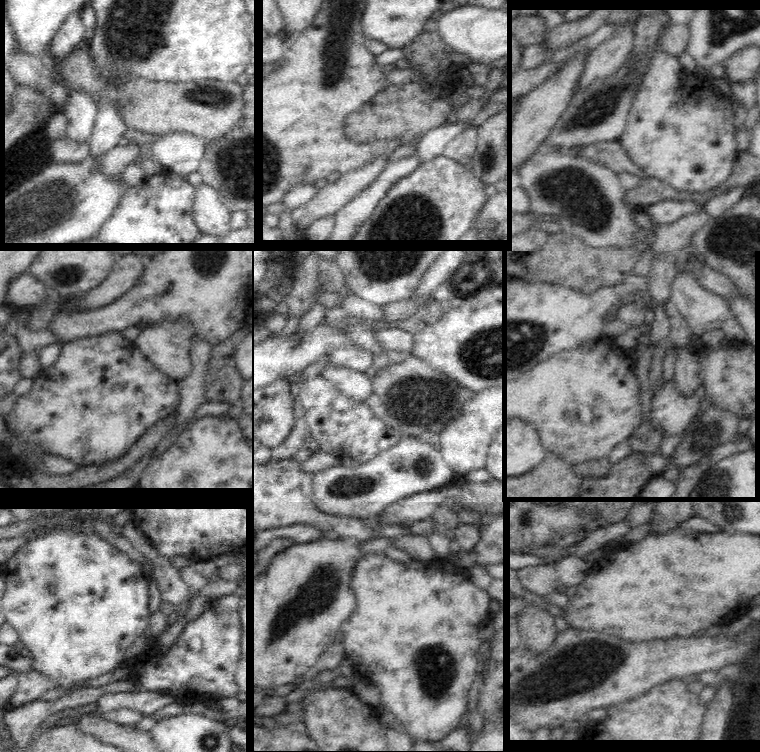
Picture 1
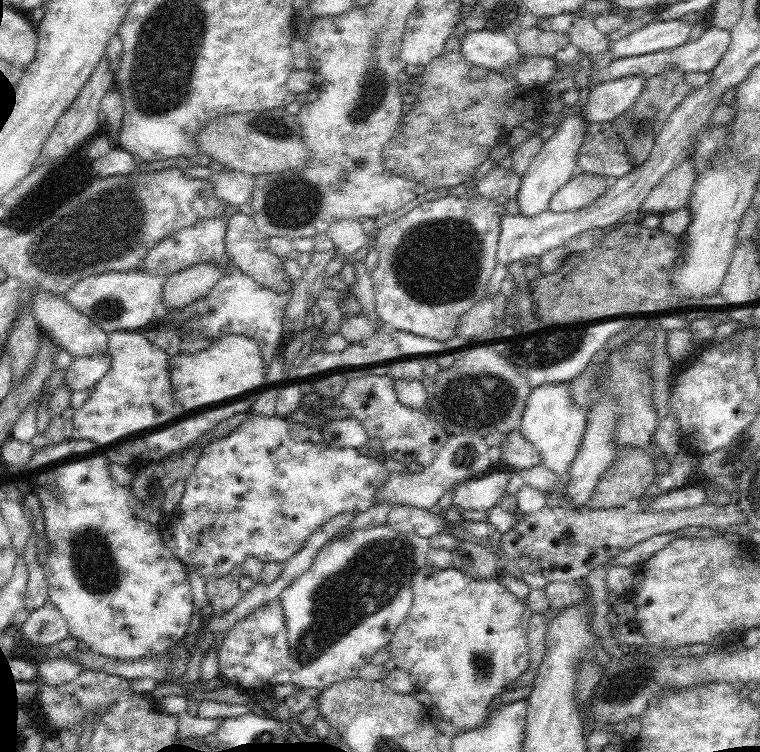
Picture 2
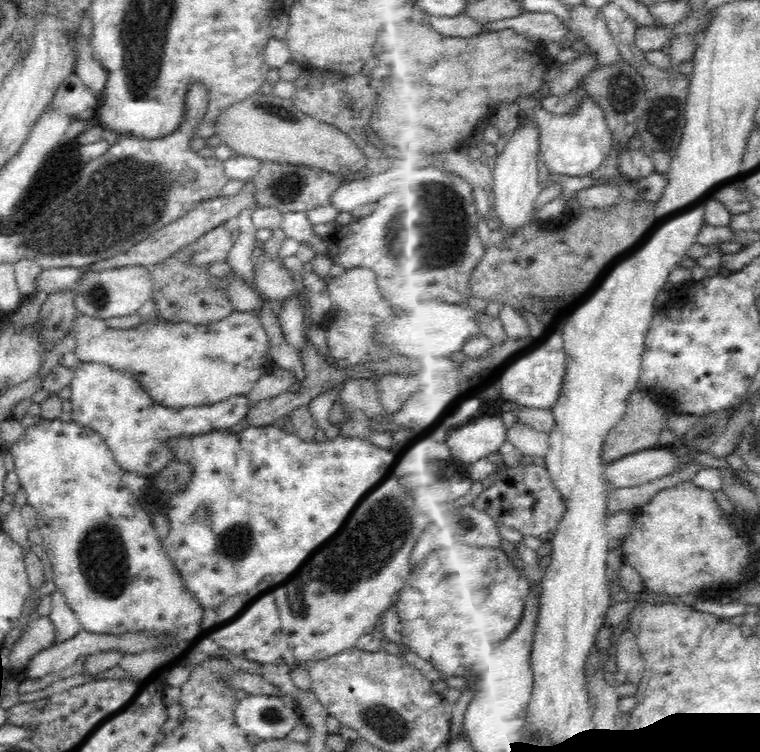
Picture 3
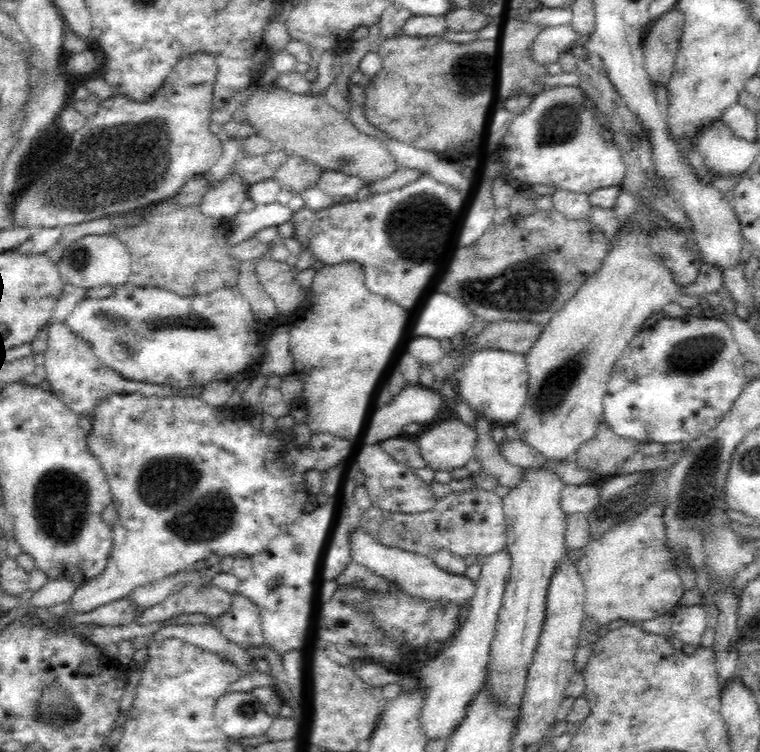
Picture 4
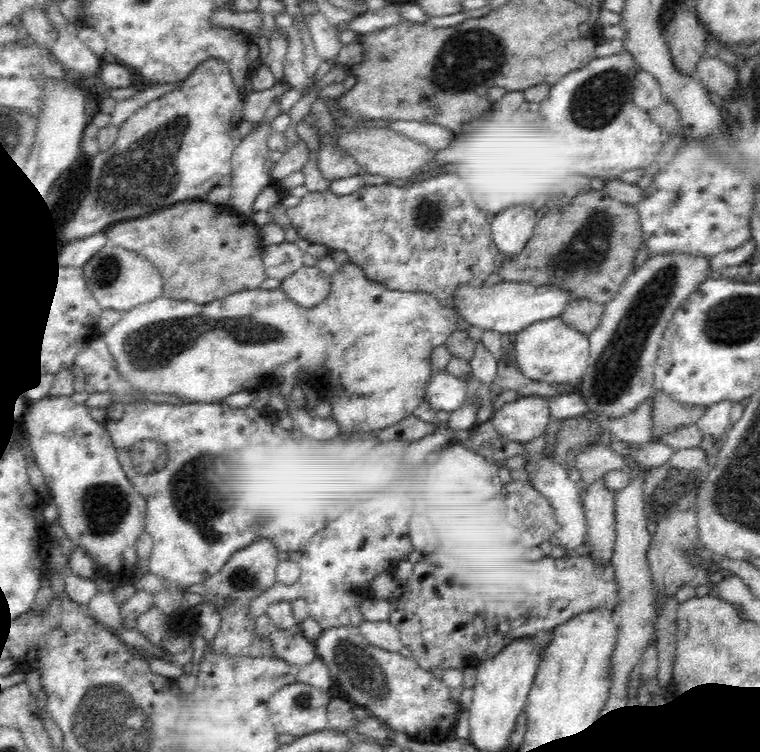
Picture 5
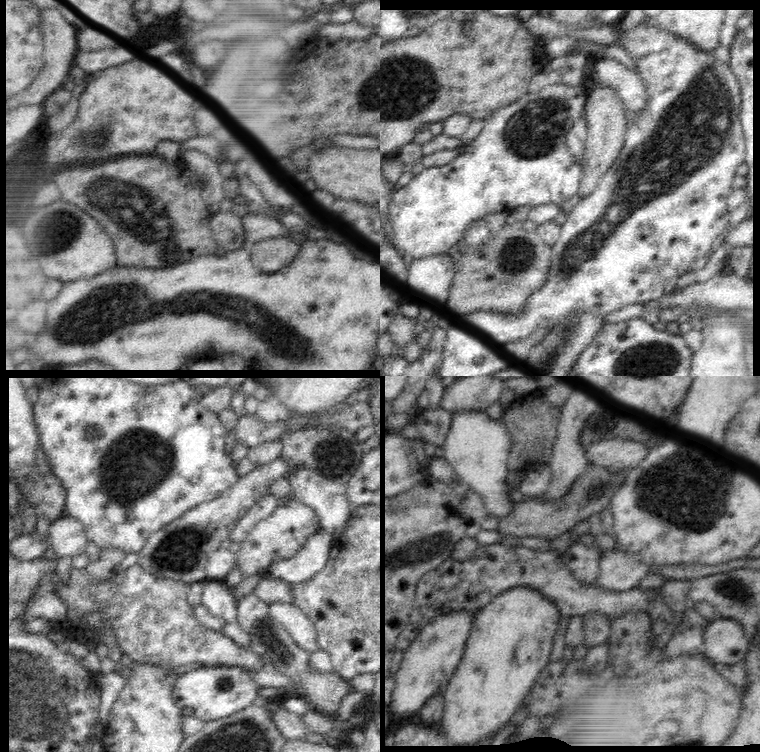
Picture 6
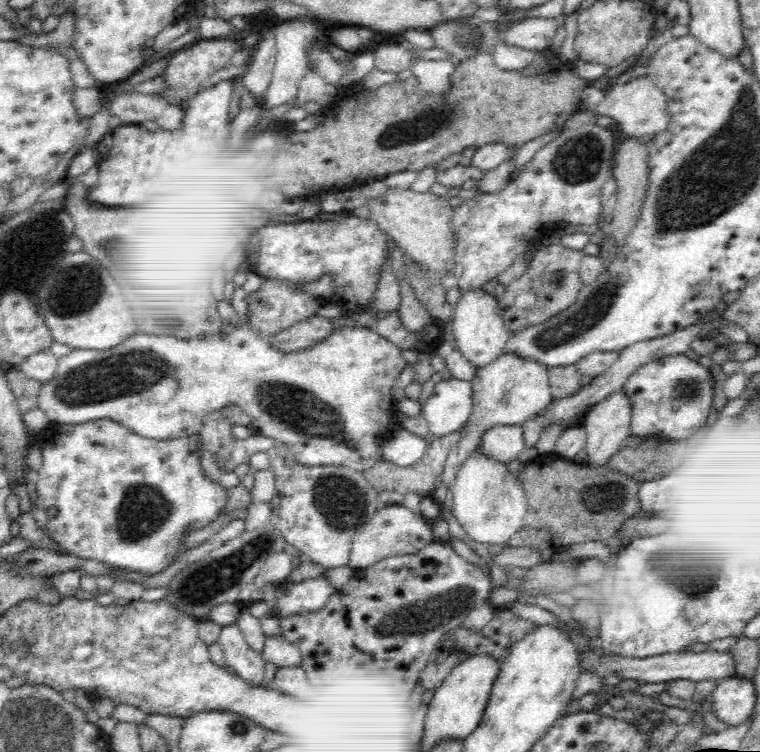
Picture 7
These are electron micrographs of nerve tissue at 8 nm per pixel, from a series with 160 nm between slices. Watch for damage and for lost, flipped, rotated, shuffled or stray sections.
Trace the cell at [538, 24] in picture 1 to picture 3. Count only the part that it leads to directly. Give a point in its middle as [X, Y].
[493, 8]

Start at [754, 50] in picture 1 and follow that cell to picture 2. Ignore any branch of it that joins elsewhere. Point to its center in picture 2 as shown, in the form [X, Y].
[722, 193]

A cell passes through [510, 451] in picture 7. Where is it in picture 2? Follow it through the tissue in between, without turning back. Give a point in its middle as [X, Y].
[483, 493]

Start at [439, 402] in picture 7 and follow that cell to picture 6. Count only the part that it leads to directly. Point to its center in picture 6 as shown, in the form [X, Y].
[430, 359]

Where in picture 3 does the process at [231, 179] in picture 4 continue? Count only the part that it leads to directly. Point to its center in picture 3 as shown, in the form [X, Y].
[212, 248]

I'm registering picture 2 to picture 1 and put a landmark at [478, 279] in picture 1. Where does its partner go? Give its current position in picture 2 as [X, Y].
[527, 295]

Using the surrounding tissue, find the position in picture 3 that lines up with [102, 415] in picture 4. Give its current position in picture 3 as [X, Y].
[133, 450]

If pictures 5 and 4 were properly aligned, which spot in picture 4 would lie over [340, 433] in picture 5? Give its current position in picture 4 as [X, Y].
[306, 440]

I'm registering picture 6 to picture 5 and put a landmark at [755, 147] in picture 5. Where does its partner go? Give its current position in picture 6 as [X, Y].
[685, 181]

